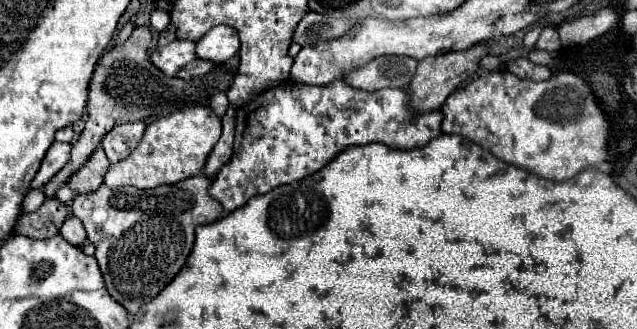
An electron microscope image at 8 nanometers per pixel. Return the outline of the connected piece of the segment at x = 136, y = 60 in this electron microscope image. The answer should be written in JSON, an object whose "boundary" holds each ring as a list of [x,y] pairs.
{"boundary":[[[135,27],[131,37],[123,45],[115,45],[107,49],[101,59],[97,61],[97,67],[91,77],[89,85],[89,99],[87,99],[87,123],[77,143],[73,143],[71,149],[71,161],[45,185],[45,197],[53,197],[57,187],[67,181],[69,175],[73,175],[93,153],[93,149],[99,145],[101,137],[109,133],[115,125],[141,121],[141,119],[153,119],[169,115],[177,109],[189,107],[189,105],[207,105],[209,95],[215,91],[225,91],[229,87],[229,81],[233,81],[233,73],[227,67],[215,67],[205,77],[183,81],[163,75],[149,59],[149,45],[151,45],[151,31],[149,27]]]}

